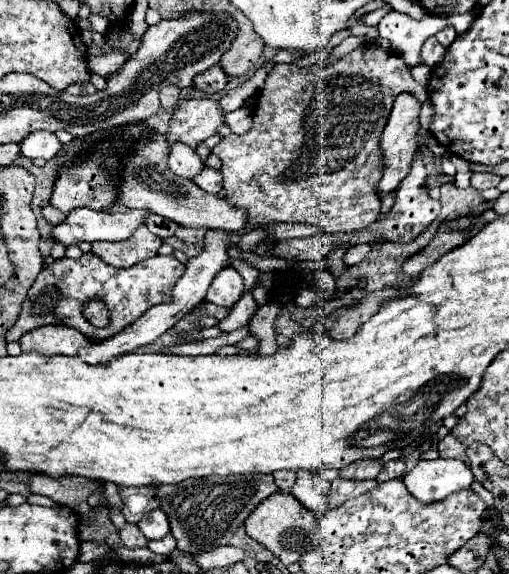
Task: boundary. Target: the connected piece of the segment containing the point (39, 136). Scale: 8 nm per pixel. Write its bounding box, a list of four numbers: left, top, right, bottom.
[20,130,62,160]

